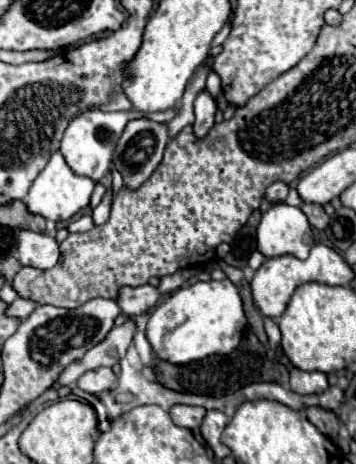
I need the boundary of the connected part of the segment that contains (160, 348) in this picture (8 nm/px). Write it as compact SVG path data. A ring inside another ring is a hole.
M231 280L195 282L159 304L147 322L147 340L153 352L173 364L189 364L211 354L229 354L243 338L247 320L239 290Z

